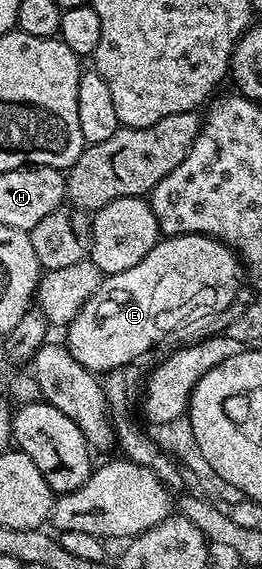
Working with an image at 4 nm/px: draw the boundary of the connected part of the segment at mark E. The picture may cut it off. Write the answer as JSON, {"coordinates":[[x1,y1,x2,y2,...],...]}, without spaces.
{"coordinates":[[172,235,170,237,160,238,159,243,153,249,149,249,149,253,141,261,137,261,137,265,133,265,133,269,125,269,125,273,117,273,104,278,102,285,97,289,97,293,93,293,93,297,89,297,89,301,85,301,85,305,73,317,71,323,66,324,67,339,65,346,69,353,94,373,106,373,119,368,126,368,131,365,135,358,141,353,145,353,150,347,154,346,159,339,165,337,173,329,177,329,182,323,189,322,193,318,205,317,206,314,215,314,218,311,224,311,232,306,233,301,239,295,239,271,241,275,241,260,232,251,227,244,222,243,219,239,214,239,211,235]]}

